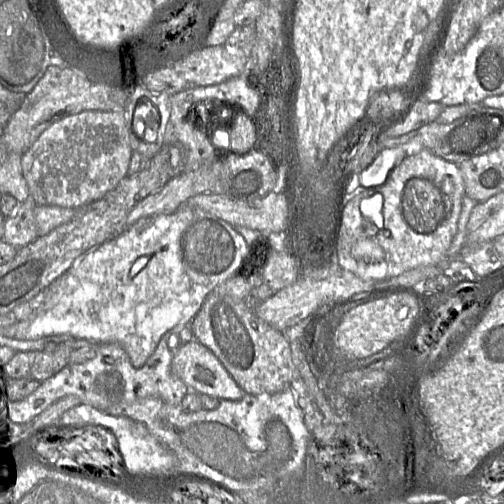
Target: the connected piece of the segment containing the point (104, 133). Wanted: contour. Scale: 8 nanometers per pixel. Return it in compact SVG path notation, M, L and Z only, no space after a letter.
M87 110L51 124L22 156L22 172L36 205L82 209L129 174L132 155L125 110Z

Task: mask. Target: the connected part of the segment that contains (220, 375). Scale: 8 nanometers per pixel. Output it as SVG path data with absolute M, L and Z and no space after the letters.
M195 338L179 346L171 370L198 393L232 401L241 400L246 394L215 354Z

